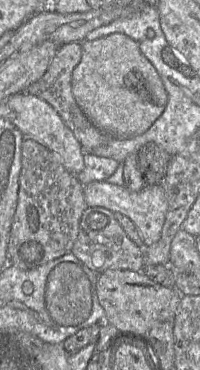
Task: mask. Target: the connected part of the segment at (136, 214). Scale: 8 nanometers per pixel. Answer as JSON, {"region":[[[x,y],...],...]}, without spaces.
{"region":[[[94,181],[84,185],[84,199],[88,206],[104,207],[113,213],[119,212],[129,217],[138,227],[145,246],[150,246],[159,240],[168,210],[163,184],[146,185],[141,191],[133,192],[125,186],[107,181]]]}

